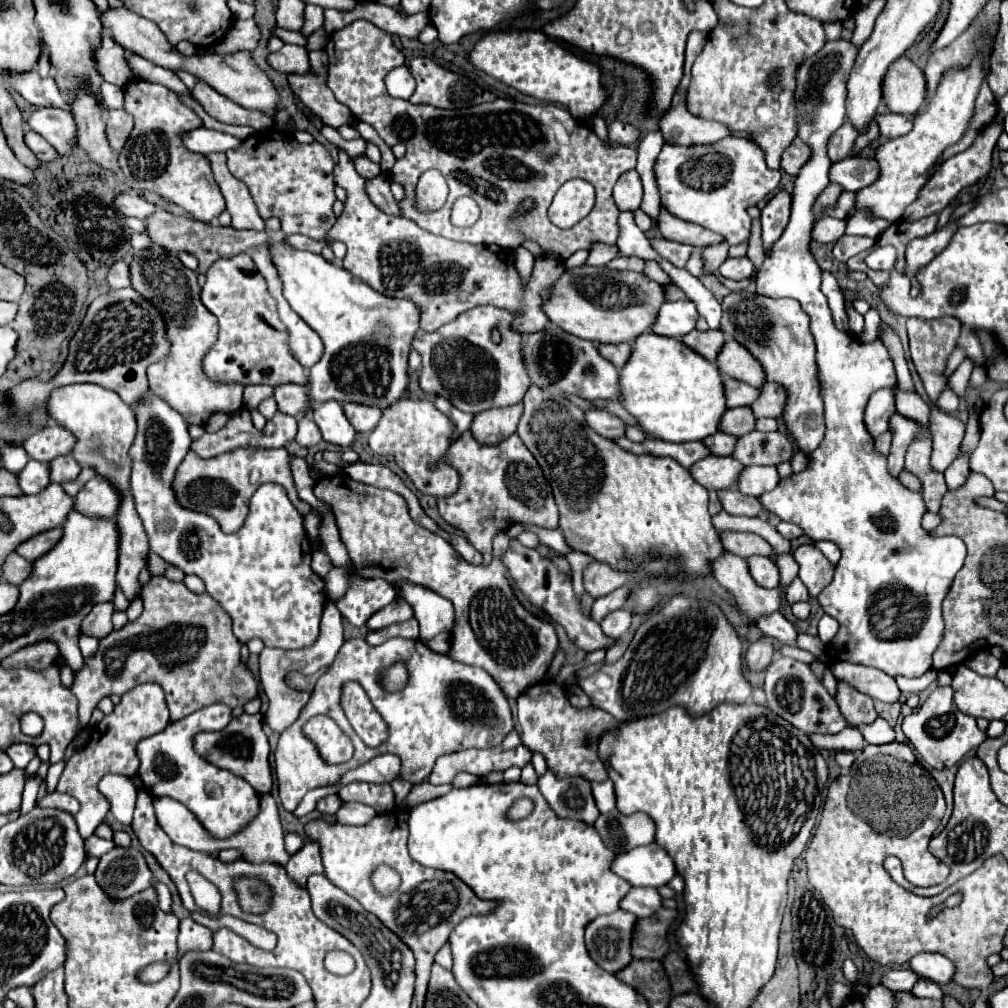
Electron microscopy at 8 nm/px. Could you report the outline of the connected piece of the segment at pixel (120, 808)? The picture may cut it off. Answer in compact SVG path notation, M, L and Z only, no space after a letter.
M107 774L99 782L99 792L109 800L113 816L123 826L129 826L133 820L135 798L137 798L137 788L133 786L133 782L127 776Z

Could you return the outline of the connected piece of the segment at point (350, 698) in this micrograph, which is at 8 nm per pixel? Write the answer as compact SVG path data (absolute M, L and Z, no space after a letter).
M353 682L343 684L341 706L351 726L367 746L377 748L389 738L386 723L375 712L373 704L369 702L365 690L359 684L353 684Z

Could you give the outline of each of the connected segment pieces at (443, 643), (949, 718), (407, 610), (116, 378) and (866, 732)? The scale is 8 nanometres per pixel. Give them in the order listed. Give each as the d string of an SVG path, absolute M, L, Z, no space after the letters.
M437 634L435 638L431 638L427 642L427 646L433 650L433 652L449 652L451 648L451 638L449 634Z
M937 686L929 698L923 702L923 706L919 706L917 710L913 710L905 720L903 720L903 732L909 738L909 742L915 746L915 750L923 756L923 760L937 768L951 768L957 762L963 760L963 756L977 748L987 734L981 732L977 728L977 722L973 716L963 714L955 702L953 702L953 688L951 686Z
M397 596L389 606L381 608L379 612L375 612L375 614L369 618L367 626L369 626L369 630L379 630L379 628L385 628L385 626L389 626L389 624L405 622L405 620L411 620L411 618L413 618L411 606L409 606L401 596Z
M121 288L111 290L91 302L87 316L69 348L69 358L53 380L43 382L39 378L31 378L9 390L9 394L17 398L17 406L21 406L21 410L25 410L25 406L33 406L33 402L45 402L53 388L75 382L101 384L103 388L117 392L127 404L135 406L151 394L145 376L147 366L167 358L171 352L171 342L167 338L167 326L161 312L145 296L141 298L137 290Z
M881 716L875 718L875 722L865 724L861 728L865 744L889 744L895 740L895 730L889 726L889 722Z

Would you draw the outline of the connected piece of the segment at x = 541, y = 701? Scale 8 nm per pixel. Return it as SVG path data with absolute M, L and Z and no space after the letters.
M553 680L537 682L525 690L519 698L519 722L521 722L521 742L531 752L541 752L547 760L547 766L563 776L583 776L587 780L607 780L603 762L597 756L597 740L603 732L617 728L617 720L601 708L577 710L569 706L569 700L563 688Z

